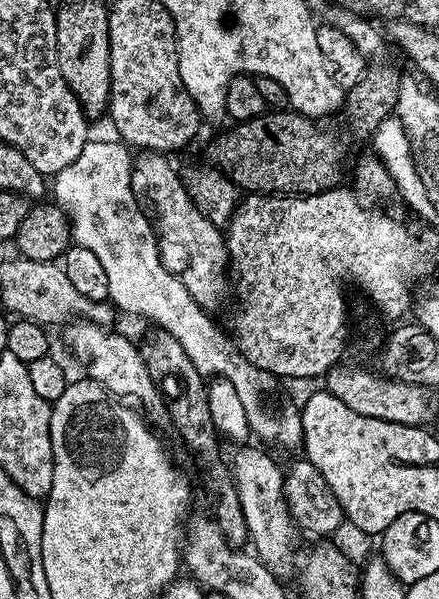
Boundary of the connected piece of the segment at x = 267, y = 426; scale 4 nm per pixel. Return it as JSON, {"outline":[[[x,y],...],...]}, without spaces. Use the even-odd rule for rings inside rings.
{"outline":[[[88,141],[85,149],[81,149],[81,157],[77,157],[77,161],[73,161],[73,165],[61,169],[61,173],[54,176],[53,179],[54,202],[67,213],[72,240],[80,247],[90,249],[101,260],[101,266],[105,268],[105,274],[109,280],[108,300],[120,312],[132,311],[135,315],[144,315],[145,318],[155,322],[156,328],[177,337],[177,342],[180,343],[181,349],[185,349],[189,361],[193,361],[197,373],[201,373],[204,377],[229,381],[237,389],[238,396],[241,397],[241,403],[245,407],[245,414],[251,426],[251,434],[256,440],[264,439],[264,441],[259,441],[264,444],[276,443],[279,447],[298,448],[303,441],[300,408],[298,406],[283,407],[274,415],[263,404],[263,390],[267,387],[266,381],[268,382],[264,372],[248,362],[247,358],[235,347],[234,338],[225,331],[223,333],[211,320],[212,316],[204,311],[197,301],[193,301],[193,297],[189,297],[189,289],[185,289],[182,278],[176,272],[174,275],[163,264],[163,259],[159,256],[161,244],[152,220],[139,200],[136,199],[131,188],[132,152],[122,142],[114,142]]]}

